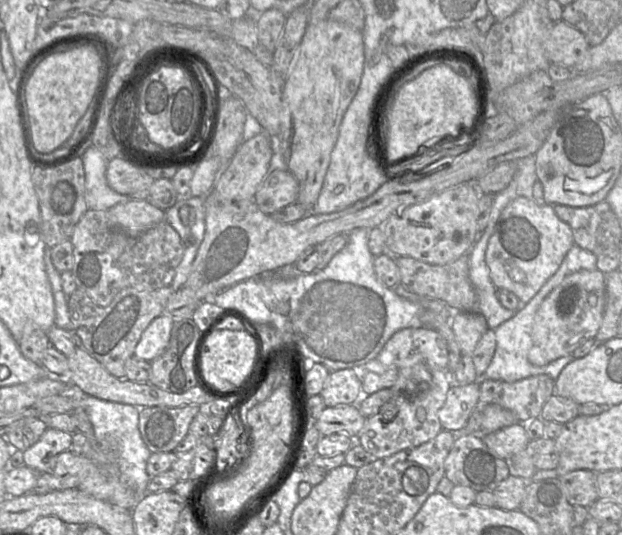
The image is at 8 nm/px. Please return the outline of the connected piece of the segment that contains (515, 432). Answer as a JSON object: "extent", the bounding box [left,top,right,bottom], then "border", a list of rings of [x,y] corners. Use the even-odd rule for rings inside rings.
{"extent":[482,424,530,460],"border":[[[526,424],[514,425],[482,435],[484,444],[499,458],[507,460],[524,450],[530,440],[526,433]]]}

